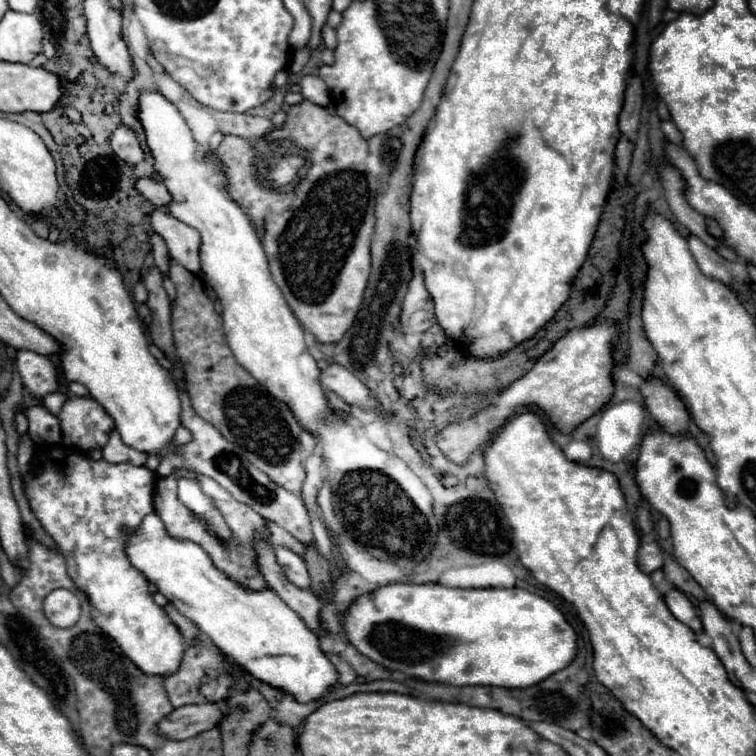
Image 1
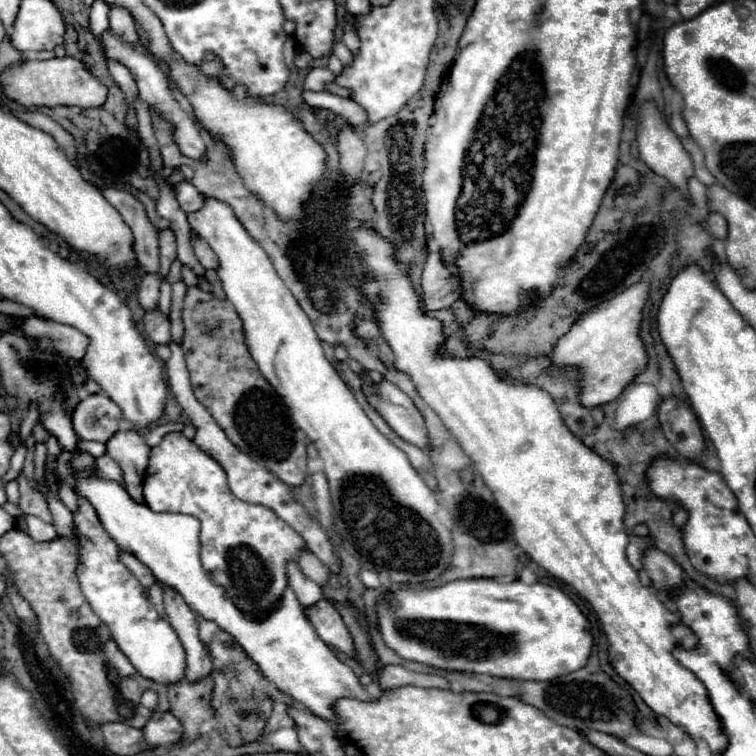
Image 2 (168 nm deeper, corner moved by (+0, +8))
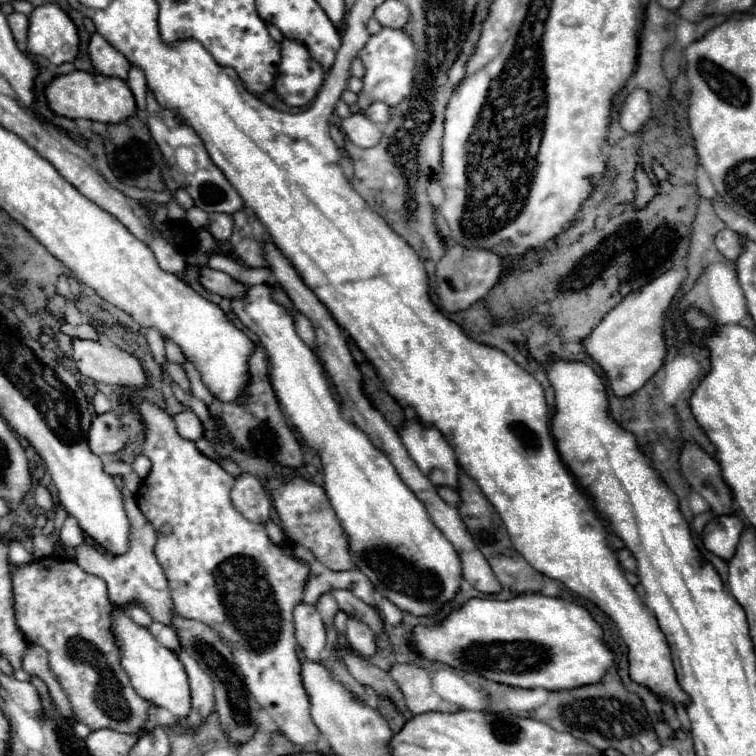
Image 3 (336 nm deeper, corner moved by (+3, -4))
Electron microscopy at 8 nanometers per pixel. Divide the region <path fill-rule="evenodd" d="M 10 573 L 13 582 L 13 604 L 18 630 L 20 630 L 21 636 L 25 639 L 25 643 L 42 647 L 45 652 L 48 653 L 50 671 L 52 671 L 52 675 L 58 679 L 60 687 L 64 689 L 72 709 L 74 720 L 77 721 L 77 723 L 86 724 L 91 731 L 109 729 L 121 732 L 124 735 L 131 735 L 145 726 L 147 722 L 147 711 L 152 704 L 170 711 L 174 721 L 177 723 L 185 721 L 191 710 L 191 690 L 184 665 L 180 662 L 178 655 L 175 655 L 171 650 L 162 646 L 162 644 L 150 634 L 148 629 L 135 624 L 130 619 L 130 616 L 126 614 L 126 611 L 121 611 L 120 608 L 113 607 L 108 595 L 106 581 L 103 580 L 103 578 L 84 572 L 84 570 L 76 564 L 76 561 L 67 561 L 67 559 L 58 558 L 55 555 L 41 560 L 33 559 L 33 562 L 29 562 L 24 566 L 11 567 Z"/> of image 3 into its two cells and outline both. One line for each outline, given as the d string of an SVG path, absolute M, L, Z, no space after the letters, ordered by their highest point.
M55 555L41 560L33 559L24 566L11 567L13 582L13 604L16 625L25 643L42 647L48 653L48 664L52 675L64 689L72 709L74 720L86 724L91 731L109 729L131 735L147 722L147 711L151 702L134 691L130 678L121 664L120 648L113 635L110 601L106 581L84 572L78 564Z
M114 607L111 612L116 644L120 648L121 664L128 673L134 691L151 705L170 711L174 721L182 723L191 710L189 681L178 655L162 646L146 628L135 624L126 611Z

